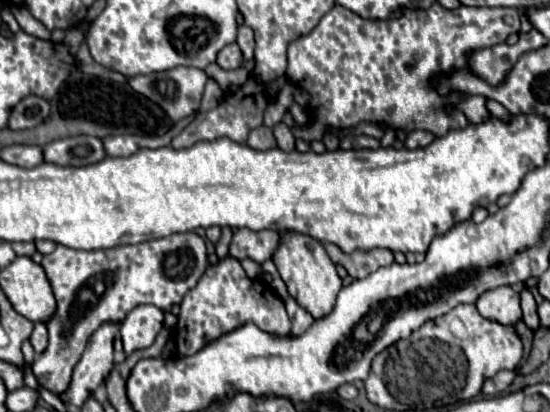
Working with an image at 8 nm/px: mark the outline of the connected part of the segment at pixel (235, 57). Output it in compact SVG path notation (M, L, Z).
M228 44L220 54L218 54L218 66L224 70L234 70L244 66L246 60L238 48L238 44Z

